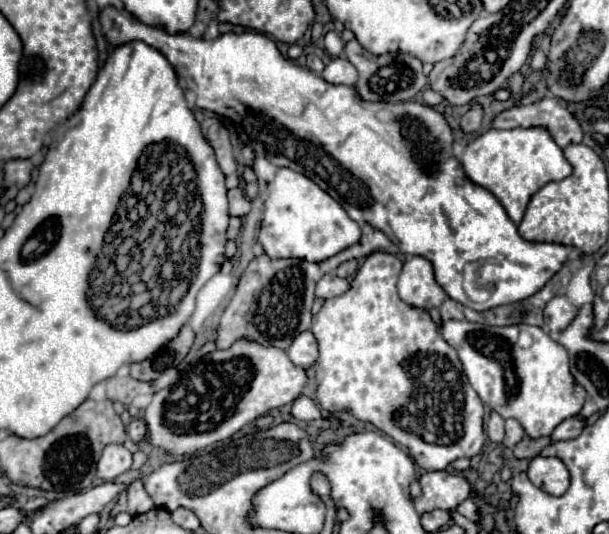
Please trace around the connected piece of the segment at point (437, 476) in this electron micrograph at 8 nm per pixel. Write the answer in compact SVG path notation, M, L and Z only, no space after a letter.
M430 471L420 477L422 495L414 499L416 511L422 515L432 509L454 509L470 497L470 483L450 471Z

